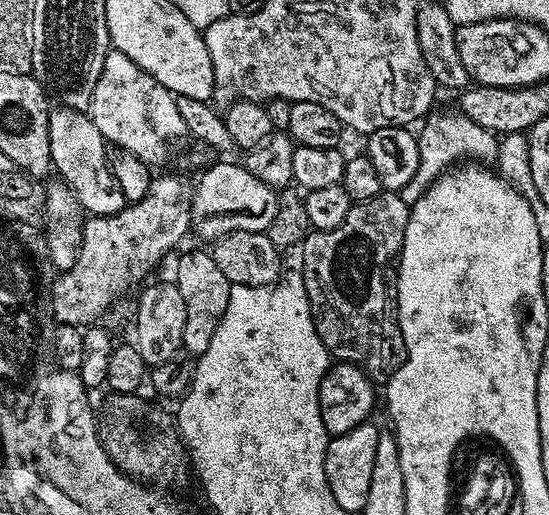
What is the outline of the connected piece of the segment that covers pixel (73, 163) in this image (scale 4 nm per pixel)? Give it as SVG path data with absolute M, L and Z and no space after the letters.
M57 105L49 113L49 156L60 178L73 191L81 206L92 216L115 215L127 205L120 186L107 163L108 146L99 143L101 134L95 121L84 111Z

